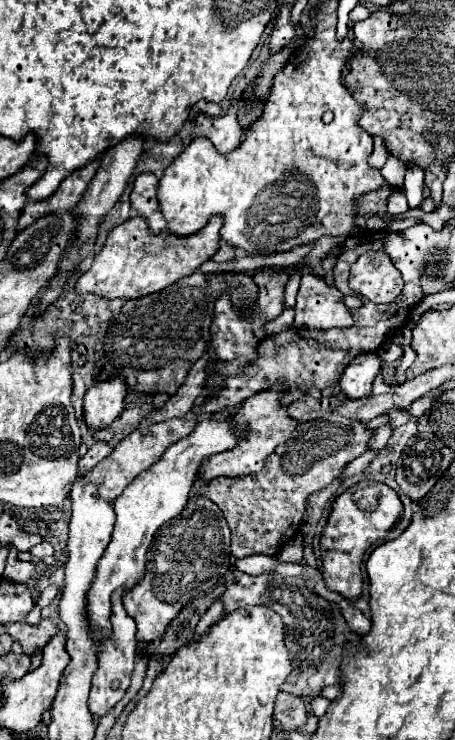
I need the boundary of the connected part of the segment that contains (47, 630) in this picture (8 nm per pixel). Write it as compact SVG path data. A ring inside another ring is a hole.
M40 620L38 626L30 626L26 622L16 622L16 624L6 624L8 634L22 644L22 650L26 654L34 654L36 648L42 648L56 632L56 624L50 620Z

